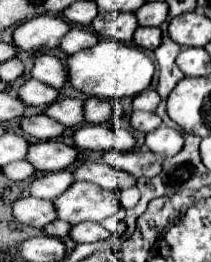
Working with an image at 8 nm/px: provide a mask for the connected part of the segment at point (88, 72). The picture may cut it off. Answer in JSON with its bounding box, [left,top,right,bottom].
[66,39,154,99]

